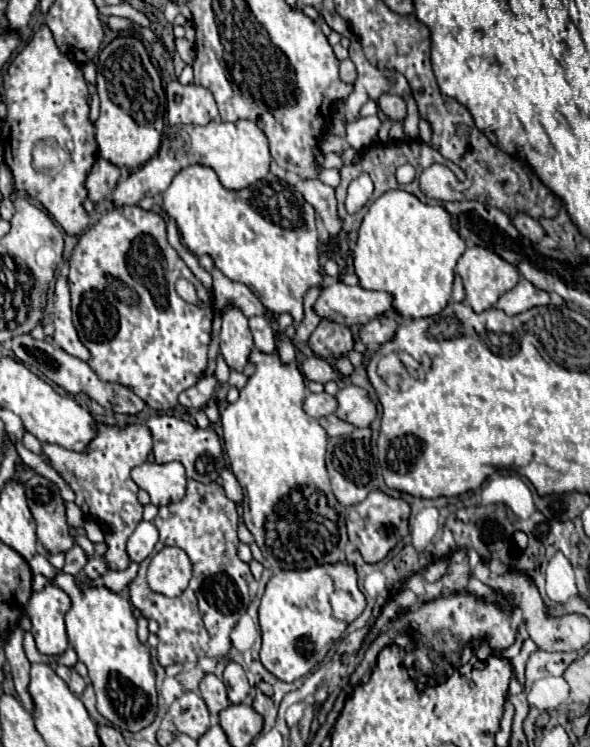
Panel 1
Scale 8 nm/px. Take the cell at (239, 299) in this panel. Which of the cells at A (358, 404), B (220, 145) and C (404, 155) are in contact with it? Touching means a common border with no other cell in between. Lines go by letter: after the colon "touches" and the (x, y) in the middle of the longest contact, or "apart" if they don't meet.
A: apart
B: apart
C: apart

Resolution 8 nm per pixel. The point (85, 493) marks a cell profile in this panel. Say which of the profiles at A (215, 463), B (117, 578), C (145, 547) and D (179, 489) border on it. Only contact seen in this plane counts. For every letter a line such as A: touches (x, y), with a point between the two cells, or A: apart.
A: touches (151, 435)
B: touches (120, 570)
C: touches (127, 540)
D: touches (131, 472)

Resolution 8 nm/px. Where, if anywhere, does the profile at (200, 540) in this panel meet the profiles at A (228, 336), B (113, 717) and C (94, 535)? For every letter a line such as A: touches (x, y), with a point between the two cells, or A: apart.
A: apart
B: touches (130, 602)
C: apart

